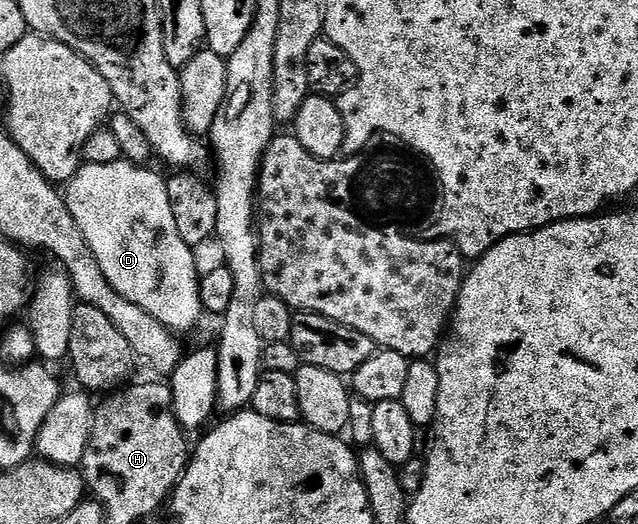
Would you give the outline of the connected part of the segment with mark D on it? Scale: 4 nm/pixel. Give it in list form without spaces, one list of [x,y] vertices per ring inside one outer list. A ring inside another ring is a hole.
[[[123,158],[118,162],[106,162],[106,166],[84,164],[67,181],[63,198],[70,214],[74,214],[74,222],[78,222],[78,230],[82,230],[102,274],[106,274],[108,285],[122,298],[134,302],[134,306],[142,306],[146,314],[158,318],[173,332],[185,334],[199,322],[204,312],[204,304],[200,301],[202,272],[196,269],[197,253],[189,244],[182,242],[182,234],[178,234],[174,210],[170,210],[167,179],[150,169]]]

